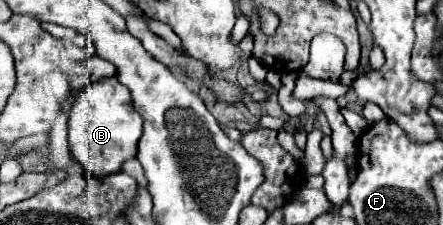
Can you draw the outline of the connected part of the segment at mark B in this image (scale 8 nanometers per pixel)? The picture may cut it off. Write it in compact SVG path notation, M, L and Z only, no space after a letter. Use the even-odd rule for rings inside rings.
M116 77L92 83L76 95L68 117L68 141L72 156L86 169L90 179L102 181L106 175L118 173L128 159L134 159L140 135L142 117L132 105L130 91L122 87Z

